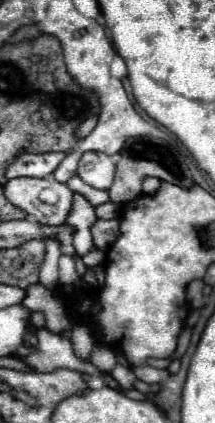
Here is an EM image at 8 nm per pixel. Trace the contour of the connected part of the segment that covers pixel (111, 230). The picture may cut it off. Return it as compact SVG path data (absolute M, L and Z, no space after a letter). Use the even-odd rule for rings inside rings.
M111 218L111 220L95 220L95 224L91 226L91 234L93 234L93 242L97 248L107 250L107 246L111 246L117 240L119 234L119 218Z

